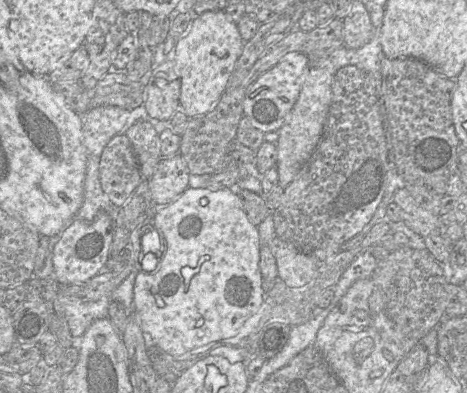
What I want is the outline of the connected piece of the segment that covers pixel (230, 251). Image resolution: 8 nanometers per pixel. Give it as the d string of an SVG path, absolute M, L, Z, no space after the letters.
M188 187L169 204L155 207L152 224L160 233L158 264L151 272L138 270L132 310L144 333L150 334L159 348L173 357L207 353L222 344L236 345L243 336L241 329L259 329L264 300L259 268L261 240L258 226L250 222L232 188Z

